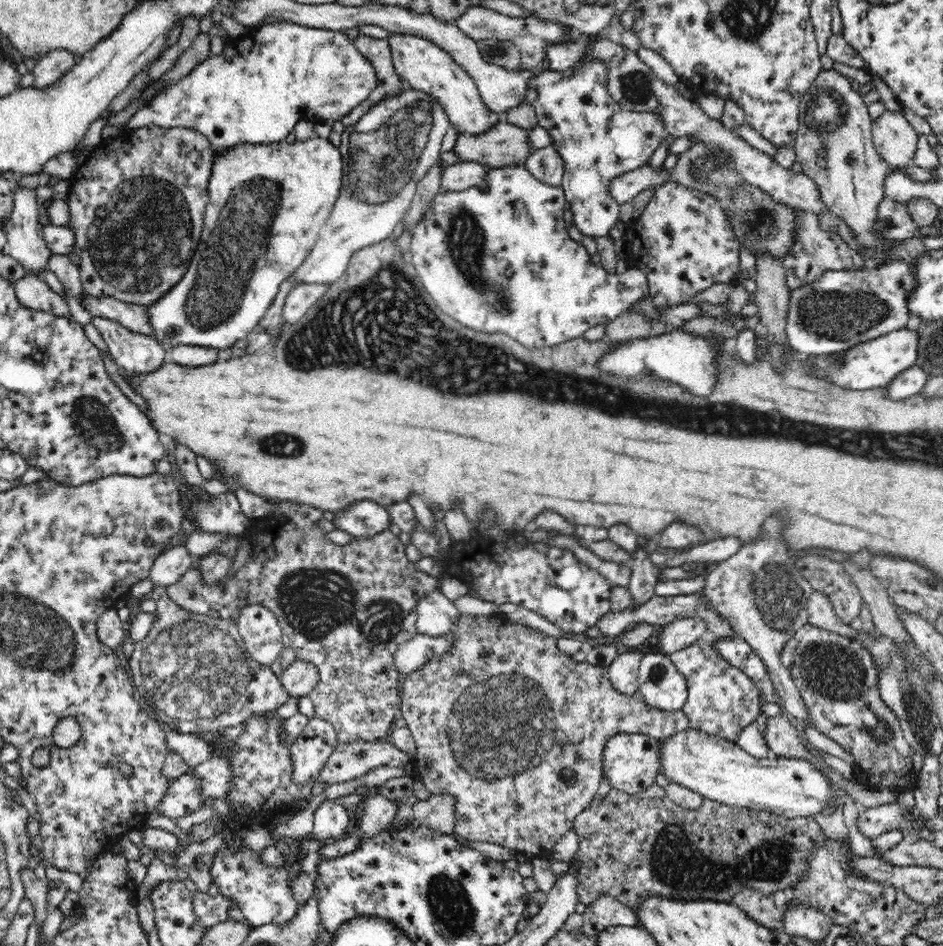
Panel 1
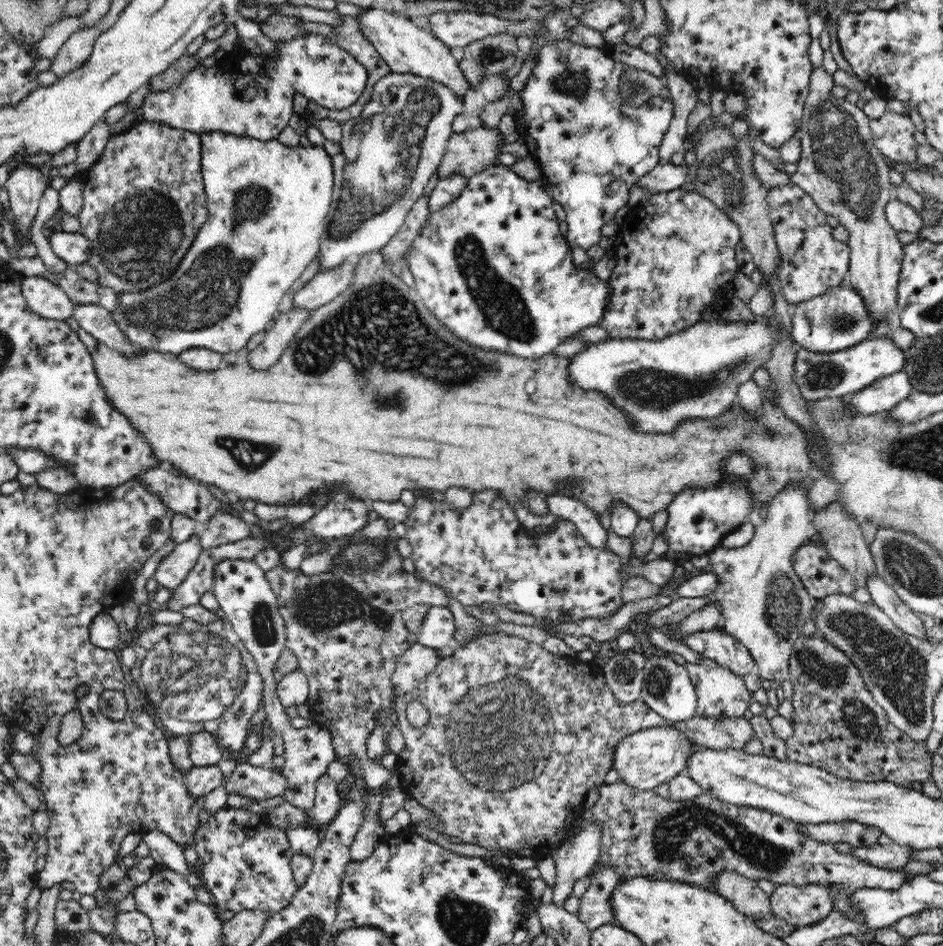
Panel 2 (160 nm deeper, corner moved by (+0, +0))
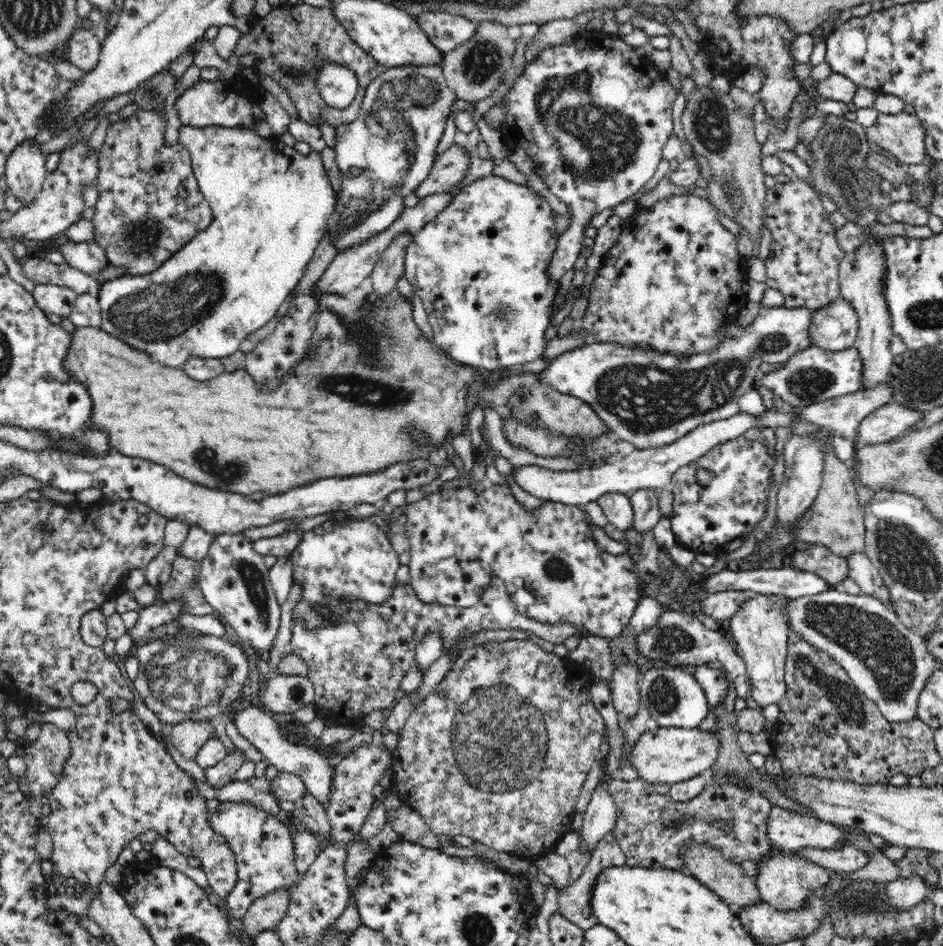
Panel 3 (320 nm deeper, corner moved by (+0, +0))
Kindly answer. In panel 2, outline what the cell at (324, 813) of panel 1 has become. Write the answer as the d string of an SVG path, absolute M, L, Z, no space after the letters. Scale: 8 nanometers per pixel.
M322 774L316 780L314 810L310 818L311 824L319 830L338 815L343 806L336 784L328 774Z

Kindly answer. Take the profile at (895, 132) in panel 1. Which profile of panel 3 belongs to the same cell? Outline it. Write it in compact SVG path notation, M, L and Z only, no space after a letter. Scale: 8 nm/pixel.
M880 113L877 122L865 130L867 140L903 166L927 162L924 124L916 114Z

